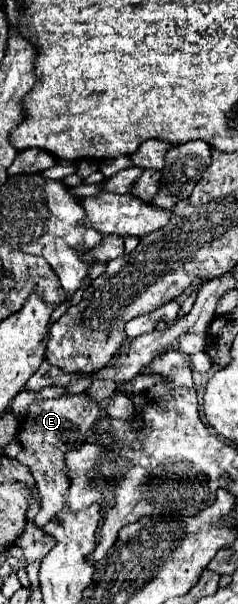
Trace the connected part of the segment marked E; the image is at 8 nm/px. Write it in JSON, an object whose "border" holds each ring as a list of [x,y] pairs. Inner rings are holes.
{"border":[[[86,391],[82,393],[64,393],[56,399],[32,401],[26,417],[18,425],[18,441],[22,443],[22,451],[18,459],[32,469],[32,475],[38,483],[42,509],[34,517],[36,525],[46,525],[60,507],[64,507],[64,499],[68,499],[70,479],[64,475],[64,451],[72,451],[72,447],[82,447],[86,443],[88,433],[98,423],[102,407],[96,399],[92,399]]]}

